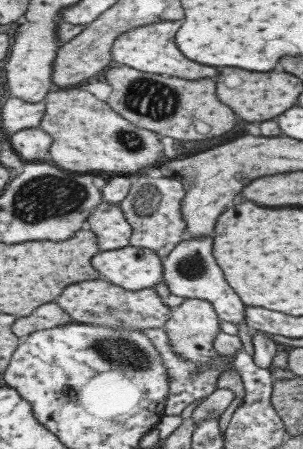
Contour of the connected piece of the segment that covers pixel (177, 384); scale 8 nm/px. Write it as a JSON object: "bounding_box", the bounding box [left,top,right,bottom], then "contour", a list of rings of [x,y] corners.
{"bounding_box":[141,328,229,415],"contour":[[[147,328],[141,334],[145,334],[151,340],[151,344],[159,352],[159,356],[161,356],[163,365],[166,368],[169,395],[167,395],[165,405],[163,405],[163,415],[179,415],[193,401],[207,398],[212,391],[215,391],[215,382],[219,375],[228,370],[227,365],[229,365],[229,361],[221,359],[219,354],[215,354],[207,364],[193,364],[191,360],[185,360],[185,358],[177,356],[177,353],[173,352],[171,346],[169,346],[163,328]]]}

